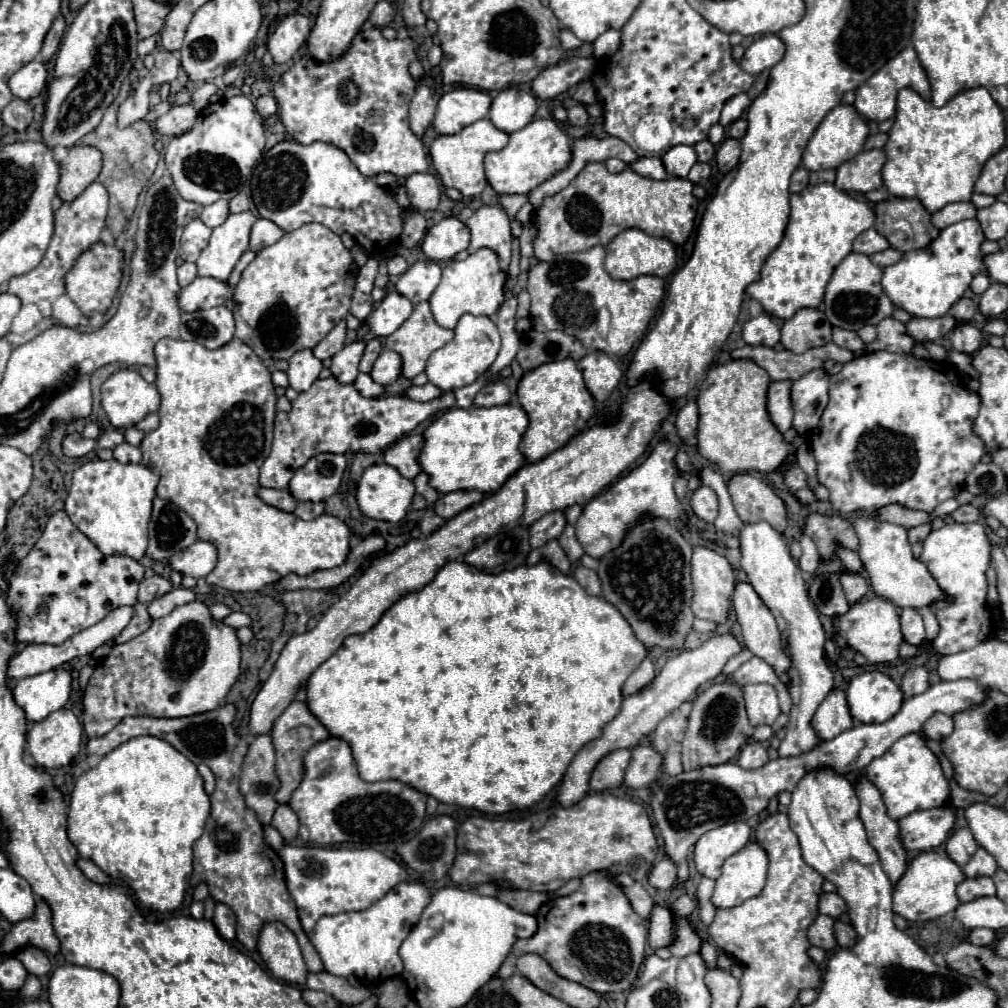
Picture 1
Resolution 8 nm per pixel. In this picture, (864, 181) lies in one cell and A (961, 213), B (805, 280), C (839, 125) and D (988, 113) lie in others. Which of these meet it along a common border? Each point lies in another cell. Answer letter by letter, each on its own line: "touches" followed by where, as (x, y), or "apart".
A: apart
B: touches (846, 190)
C: touches (849, 159)
D: touches (882, 166)

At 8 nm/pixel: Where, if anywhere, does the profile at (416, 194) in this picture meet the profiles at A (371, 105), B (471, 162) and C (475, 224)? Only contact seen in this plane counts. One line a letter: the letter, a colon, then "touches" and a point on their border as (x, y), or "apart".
A: touches (418, 171)
B: touches (438, 177)
C: apart

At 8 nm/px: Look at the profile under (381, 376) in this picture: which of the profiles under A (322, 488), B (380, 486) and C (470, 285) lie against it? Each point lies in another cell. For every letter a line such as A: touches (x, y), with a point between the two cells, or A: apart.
A: apart
B: apart
C: apart

